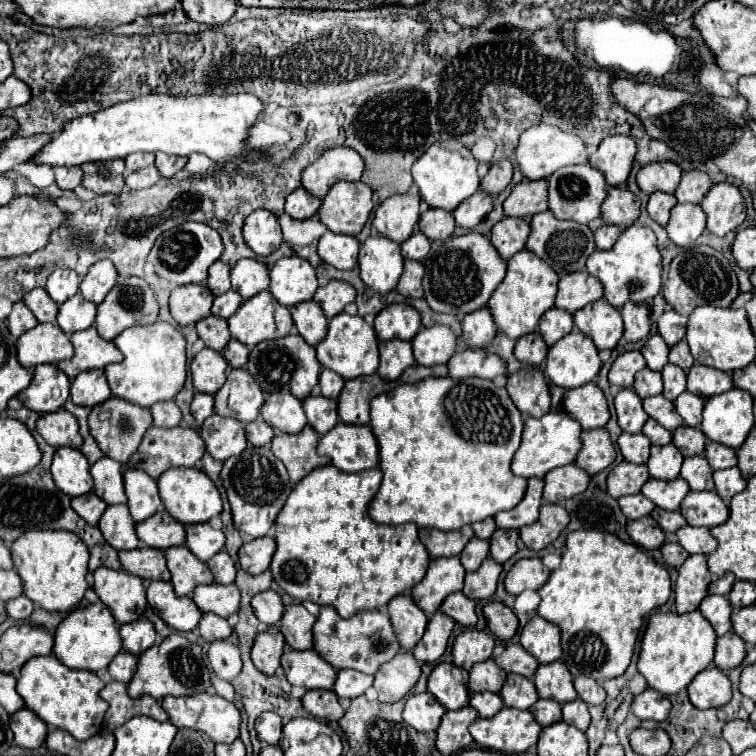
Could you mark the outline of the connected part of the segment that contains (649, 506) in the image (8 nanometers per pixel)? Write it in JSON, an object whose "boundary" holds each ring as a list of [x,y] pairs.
{"boundary":[[[642,493],[638,495],[626,495],[626,497],[620,497],[618,499],[620,503],[620,509],[622,513],[632,521],[632,519],[640,519],[640,517],[646,517],[652,513],[652,509],[656,507],[650,499],[646,499]]]}

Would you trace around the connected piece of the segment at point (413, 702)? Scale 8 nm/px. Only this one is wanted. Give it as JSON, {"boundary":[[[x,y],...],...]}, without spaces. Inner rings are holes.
{"boundary":[[[426,691],[426,693],[412,695],[406,701],[402,717],[414,729],[418,729],[422,733],[432,733],[440,725],[440,719],[442,719],[444,711],[446,709],[438,703],[438,699],[432,693]]]}

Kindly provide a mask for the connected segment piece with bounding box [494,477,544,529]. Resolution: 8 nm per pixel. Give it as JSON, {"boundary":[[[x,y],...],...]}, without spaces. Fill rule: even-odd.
{"boundary":[[[530,477],[528,479],[528,489],[520,505],[516,505],[510,511],[500,511],[494,515],[496,525],[504,529],[520,529],[524,525],[530,525],[538,519],[538,511],[542,505],[542,489],[544,481],[540,477]]]}

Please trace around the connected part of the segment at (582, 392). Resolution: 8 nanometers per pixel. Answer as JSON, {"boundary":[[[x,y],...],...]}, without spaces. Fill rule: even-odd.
{"boundary":[[[596,383],[566,391],[562,407],[570,417],[574,417],[582,425],[582,429],[604,427],[610,419],[606,397]]]}

